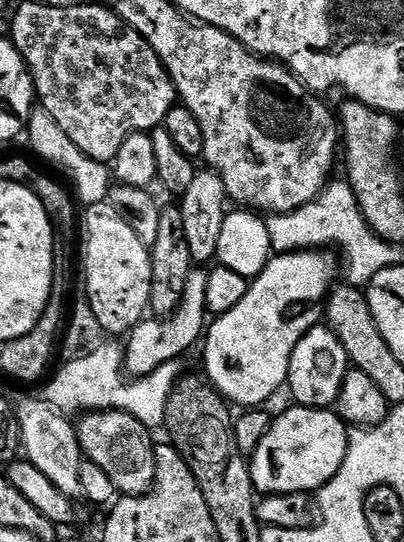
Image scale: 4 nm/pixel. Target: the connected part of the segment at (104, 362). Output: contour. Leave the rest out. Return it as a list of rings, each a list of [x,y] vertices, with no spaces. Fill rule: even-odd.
[[[106,341],[92,350],[87,357],[64,363],[60,367],[62,370],[53,379],[50,377],[44,383],[44,401],[69,416],[94,410],[126,410],[128,414],[134,414],[144,426],[149,427],[150,431],[160,431],[165,425],[165,409],[169,394],[183,374],[182,363],[168,362],[143,378],[130,380],[123,373],[122,347],[116,346],[113,342],[116,341]]]

